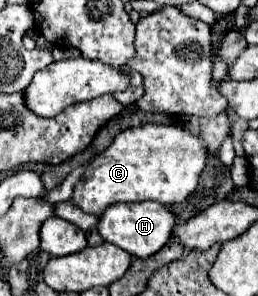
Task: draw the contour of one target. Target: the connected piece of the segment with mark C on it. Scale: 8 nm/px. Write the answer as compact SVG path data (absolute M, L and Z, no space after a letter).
M141 125L119 133L103 157L97 157L75 185L71 201L85 213L99 215L113 203L159 201L173 205L185 201L197 187L205 169L209 147L179 125Z

